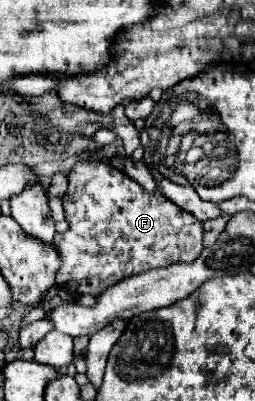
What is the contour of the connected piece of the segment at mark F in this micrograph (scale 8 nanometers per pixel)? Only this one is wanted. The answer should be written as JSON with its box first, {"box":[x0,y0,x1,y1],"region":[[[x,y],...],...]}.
{"box":[54,159,204,297],"region":[[[94,159],[76,163],[68,175],[68,181],[68,191],[62,197],[62,205],[70,229],[54,237],[54,247],[62,257],[62,267],[56,273],[56,285],[60,289],[66,289],[76,295],[90,293],[96,297],[104,289],[120,283],[126,277],[148,269],[168,267],[172,263],[190,263],[196,259],[196,255],[200,255],[204,235],[202,223],[196,217],[188,215],[188,211],[182,213],[182,209],[176,207],[164,195],[152,195],[144,191],[136,181],[128,179],[128,175],[112,167],[108,161]]]}

